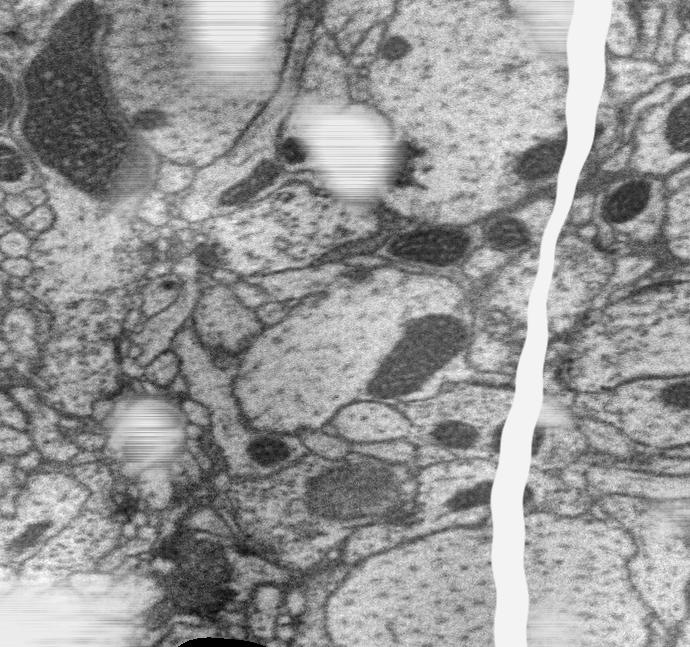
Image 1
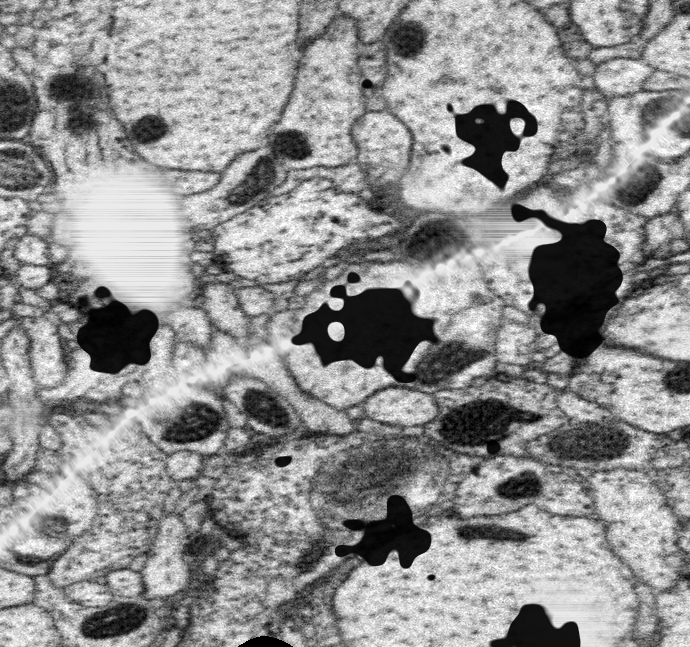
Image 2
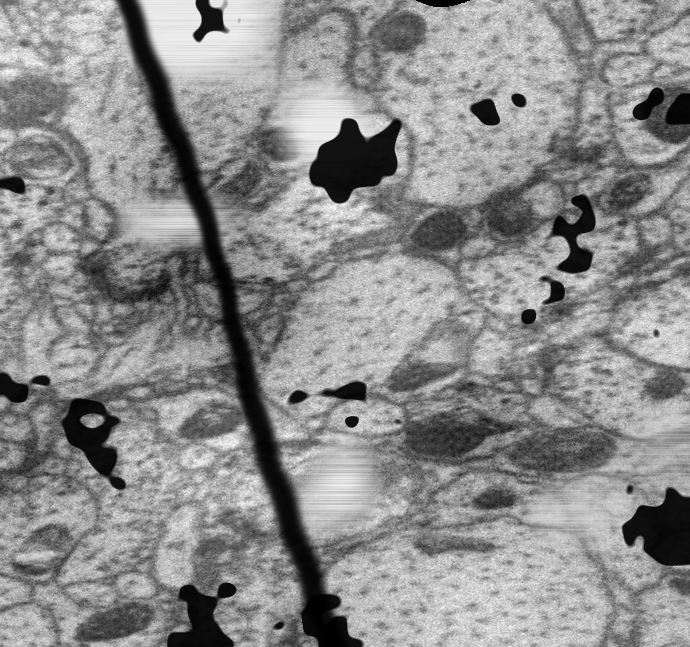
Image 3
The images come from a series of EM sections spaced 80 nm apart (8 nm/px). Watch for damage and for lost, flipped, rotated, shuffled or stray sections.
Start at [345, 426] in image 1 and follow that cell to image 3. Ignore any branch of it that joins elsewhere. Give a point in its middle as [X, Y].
[368, 416]

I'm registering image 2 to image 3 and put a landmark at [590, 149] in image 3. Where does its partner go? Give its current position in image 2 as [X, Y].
[588, 153]

